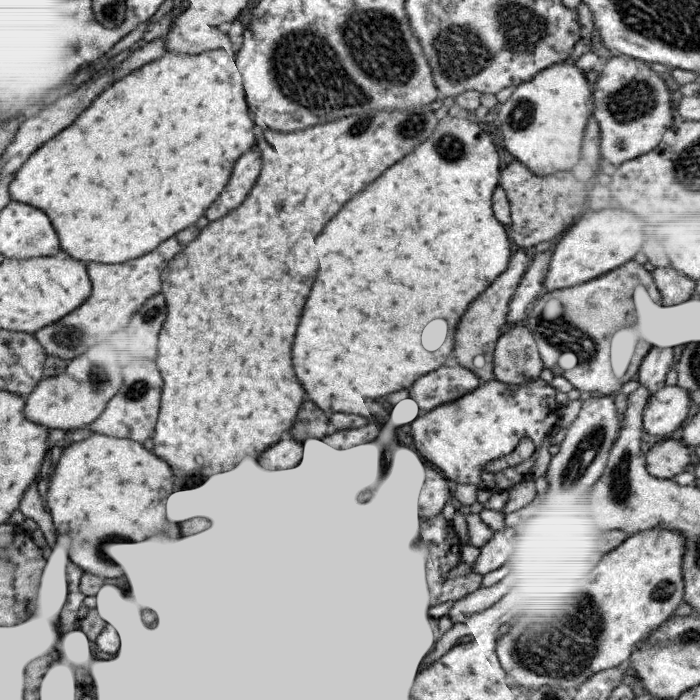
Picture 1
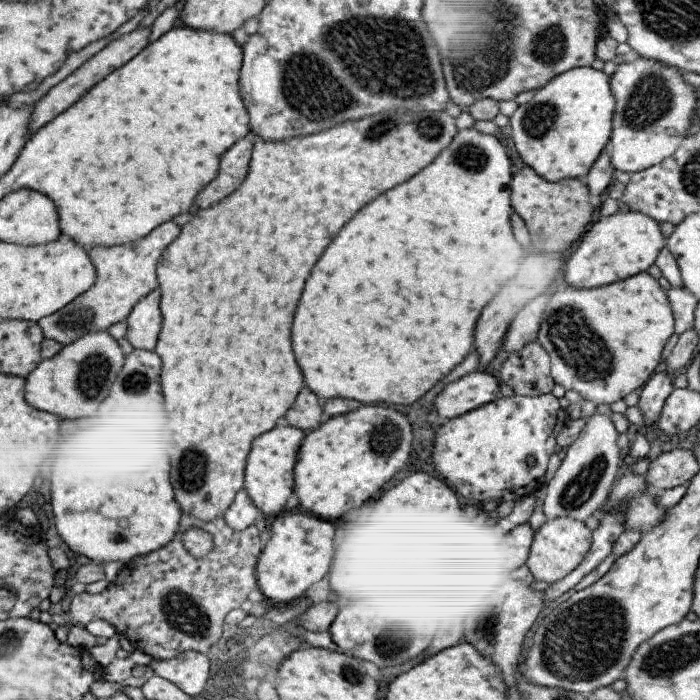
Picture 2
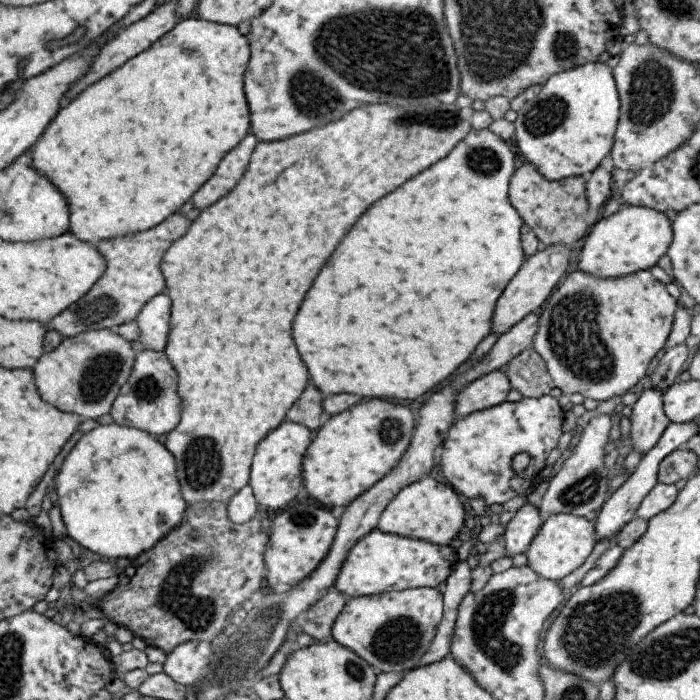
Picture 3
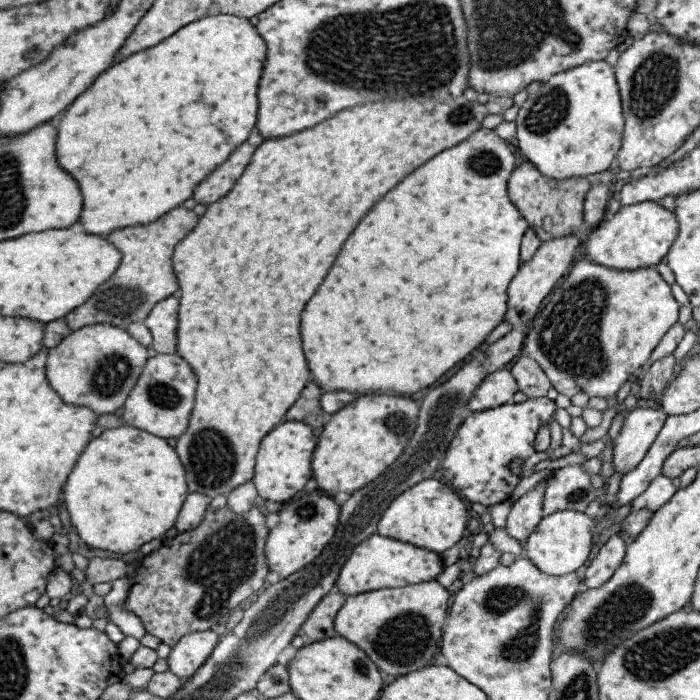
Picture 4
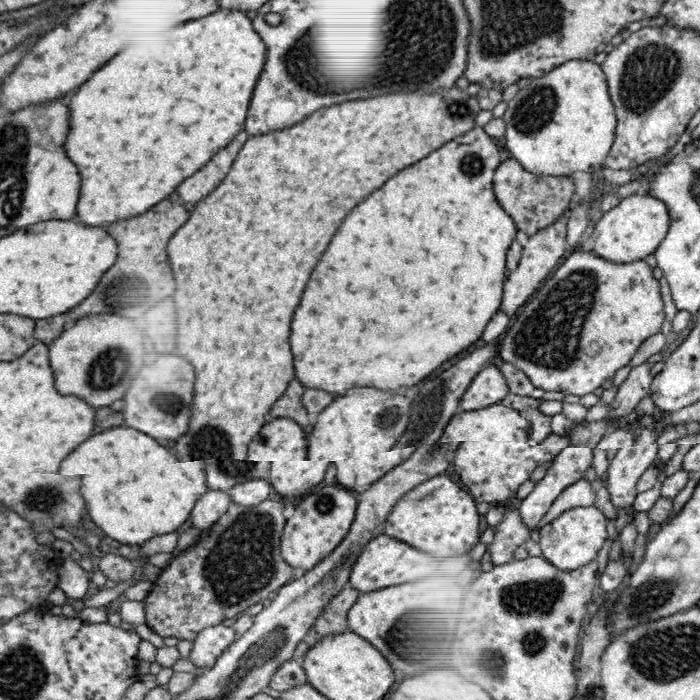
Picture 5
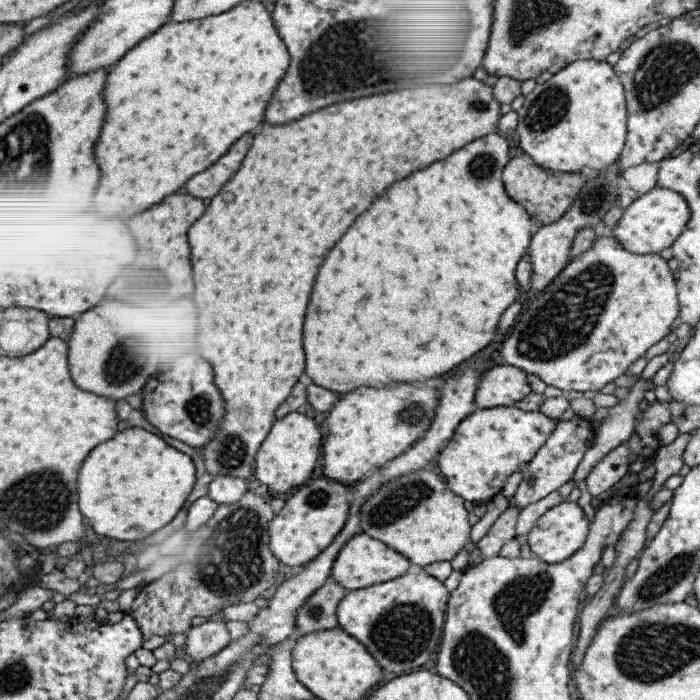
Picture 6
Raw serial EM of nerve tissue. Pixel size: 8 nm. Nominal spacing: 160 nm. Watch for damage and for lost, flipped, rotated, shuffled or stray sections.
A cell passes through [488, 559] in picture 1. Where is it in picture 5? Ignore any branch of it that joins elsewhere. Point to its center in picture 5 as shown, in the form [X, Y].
[576, 456]

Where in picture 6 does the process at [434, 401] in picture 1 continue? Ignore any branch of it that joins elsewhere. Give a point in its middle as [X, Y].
[503, 385]

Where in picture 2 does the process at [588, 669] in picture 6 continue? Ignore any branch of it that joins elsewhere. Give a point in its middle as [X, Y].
[671, 674]

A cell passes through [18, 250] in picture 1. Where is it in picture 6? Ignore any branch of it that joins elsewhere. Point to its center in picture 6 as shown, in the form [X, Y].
[38, 165]

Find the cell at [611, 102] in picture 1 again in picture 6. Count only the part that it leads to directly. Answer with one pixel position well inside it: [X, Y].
[671, 76]

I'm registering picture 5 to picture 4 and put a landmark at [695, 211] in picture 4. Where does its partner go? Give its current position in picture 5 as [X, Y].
[682, 211]

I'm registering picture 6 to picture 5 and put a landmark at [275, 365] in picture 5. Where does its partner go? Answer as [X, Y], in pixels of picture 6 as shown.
[288, 365]

